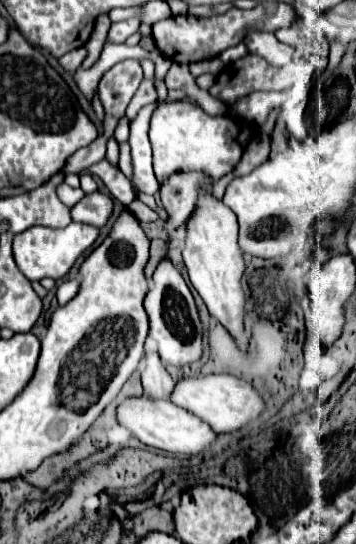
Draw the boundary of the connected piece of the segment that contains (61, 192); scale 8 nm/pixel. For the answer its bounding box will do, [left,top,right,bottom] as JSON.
[57,182,83,206]

